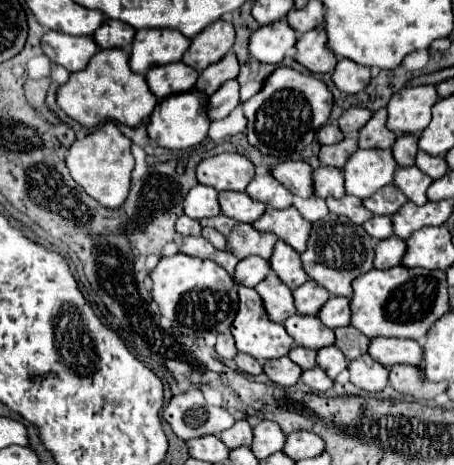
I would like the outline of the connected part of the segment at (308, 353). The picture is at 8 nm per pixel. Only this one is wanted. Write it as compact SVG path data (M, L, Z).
M293 347L291 353L289 353L289 357L291 357L301 369L311 369L311 367L315 367L315 365L317 365L315 355L317 355L317 351L311 351L311 349L307 349L307 347Z

